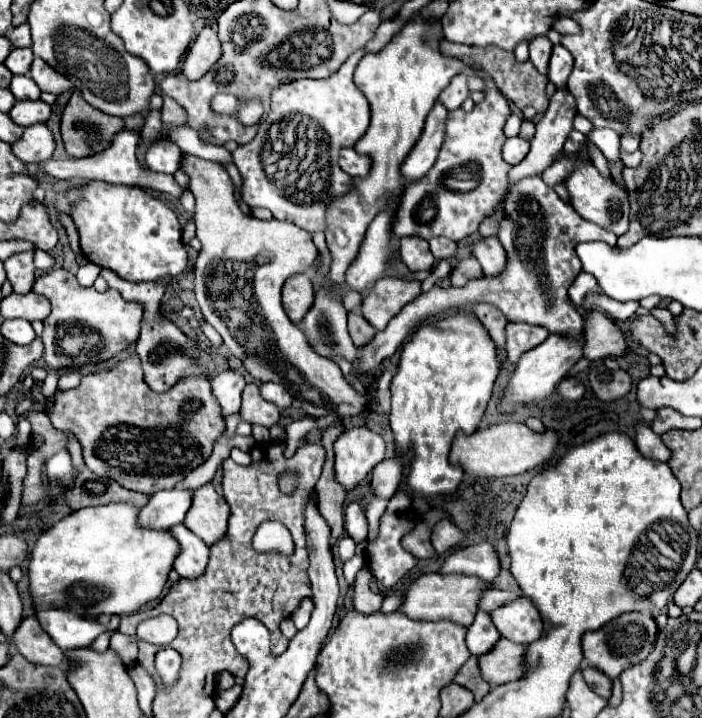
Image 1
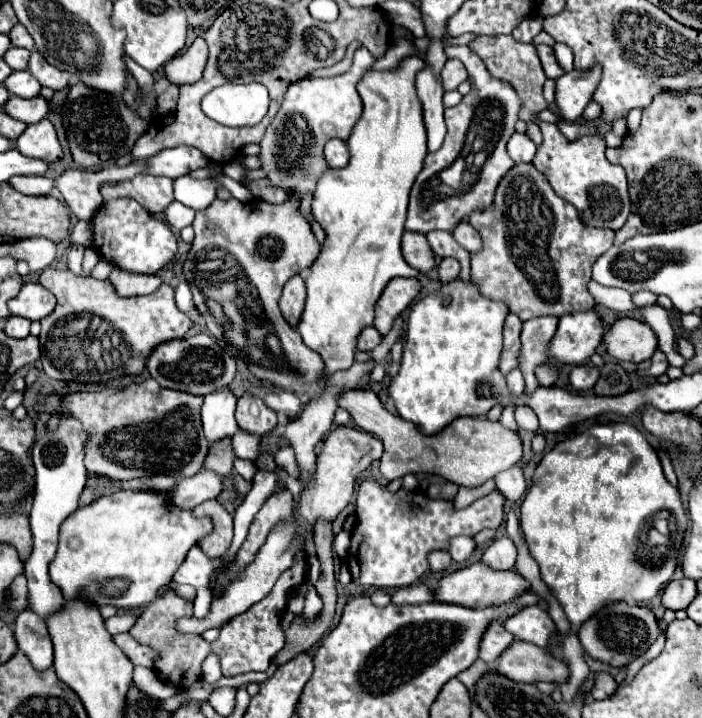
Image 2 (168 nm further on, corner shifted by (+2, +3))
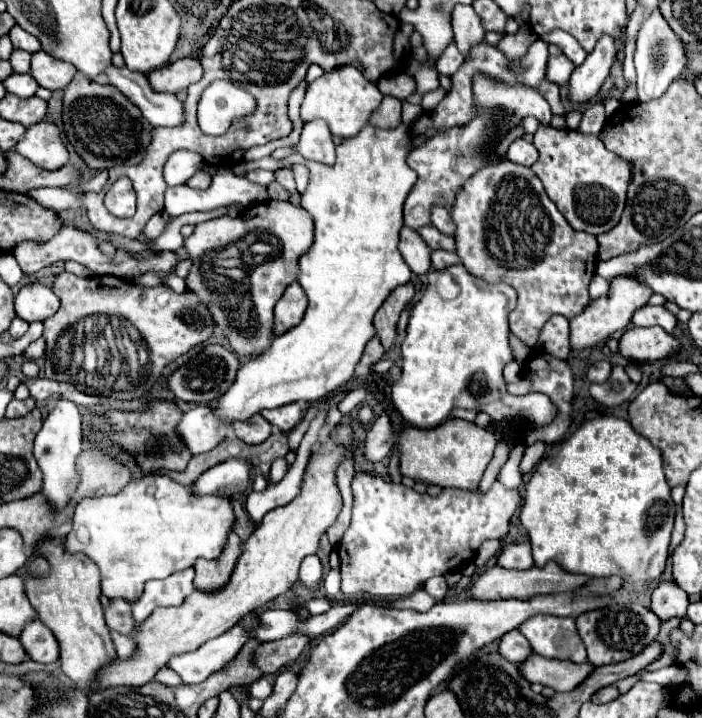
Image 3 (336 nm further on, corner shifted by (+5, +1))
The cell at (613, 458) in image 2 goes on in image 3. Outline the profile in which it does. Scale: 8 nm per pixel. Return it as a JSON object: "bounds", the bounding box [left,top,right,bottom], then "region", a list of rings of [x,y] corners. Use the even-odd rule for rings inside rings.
{"bounds":[521,415,675,591],"region":[[[601,415],[583,423],[569,439],[565,439],[559,445],[559,453],[547,455],[541,459],[541,463],[535,467],[535,473],[531,475],[529,483],[525,485],[525,503],[521,509],[521,523],[529,533],[531,547],[533,547],[533,559],[537,567],[543,567],[547,561],[557,561],[565,571],[571,573],[585,573],[589,577],[609,577],[609,575],[621,575],[623,577],[623,589],[629,591],[645,591],[647,585],[655,579],[661,577],[667,561],[667,547],[671,541],[671,531],[673,531],[673,521],[675,521],[675,503],[671,501],[671,489],[667,487],[665,473],[663,473],[663,459],[661,451],[649,443],[643,435],[631,429],[629,421],[617,419],[613,416]]]}

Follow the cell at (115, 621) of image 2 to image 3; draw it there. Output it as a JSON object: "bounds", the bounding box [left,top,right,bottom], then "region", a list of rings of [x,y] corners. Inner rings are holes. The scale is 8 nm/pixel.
{"bounds":[133,569,193,623],"region":[[[185,569],[179,573],[169,575],[161,581],[149,581],[145,583],[145,591],[139,601],[133,603],[133,617],[139,623],[143,623],[155,607],[177,607],[183,603],[183,599],[193,593],[193,569]]]}

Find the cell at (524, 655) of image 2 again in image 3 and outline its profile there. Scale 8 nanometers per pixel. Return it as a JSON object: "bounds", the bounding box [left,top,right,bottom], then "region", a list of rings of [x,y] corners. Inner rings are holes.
{"bounds":[519,653,595,691],"region":[[[531,653],[525,663],[519,665],[521,675],[529,683],[541,683],[545,687],[551,687],[555,691],[571,691],[579,687],[589,673],[593,673],[595,665],[585,663],[573,663],[573,661],[561,661],[561,659],[547,659],[537,653]]]}

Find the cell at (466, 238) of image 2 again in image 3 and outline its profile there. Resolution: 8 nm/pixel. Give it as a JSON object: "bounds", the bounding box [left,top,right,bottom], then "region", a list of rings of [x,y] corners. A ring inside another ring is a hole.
{"bounds":[431,207,453,235],"region":[[[431,207],[431,223],[441,231],[441,233],[447,233],[447,235],[453,235],[453,221],[451,221],[451,215],[449,215],[449,209],[445,207]]]}

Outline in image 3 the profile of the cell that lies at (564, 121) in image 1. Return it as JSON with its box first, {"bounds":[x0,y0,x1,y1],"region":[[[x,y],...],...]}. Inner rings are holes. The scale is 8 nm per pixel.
{"bounds":[569,35,617,103],"region":[[[603,35],[597,41],[595,51],[587,55],[585,63],[575,67],[575,71],[571,73],[569,97],[573,103],[587,103],[599,93],[603,81],[611,73],[615,57],[617,57],[615,39],[611,35]]]}

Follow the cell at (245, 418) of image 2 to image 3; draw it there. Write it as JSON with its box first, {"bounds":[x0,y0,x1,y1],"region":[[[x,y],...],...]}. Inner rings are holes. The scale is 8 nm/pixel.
{"bounds":[233,415,273,445],"region":[[[253,415],[249,421],[237,421],[233,423],[233,431],[235,435],[243,441],[243,443],[249,443],[249,445],[257,445],[261,441],[265,441],[273,427],[269,421],[265,421],[261,415]]]}

